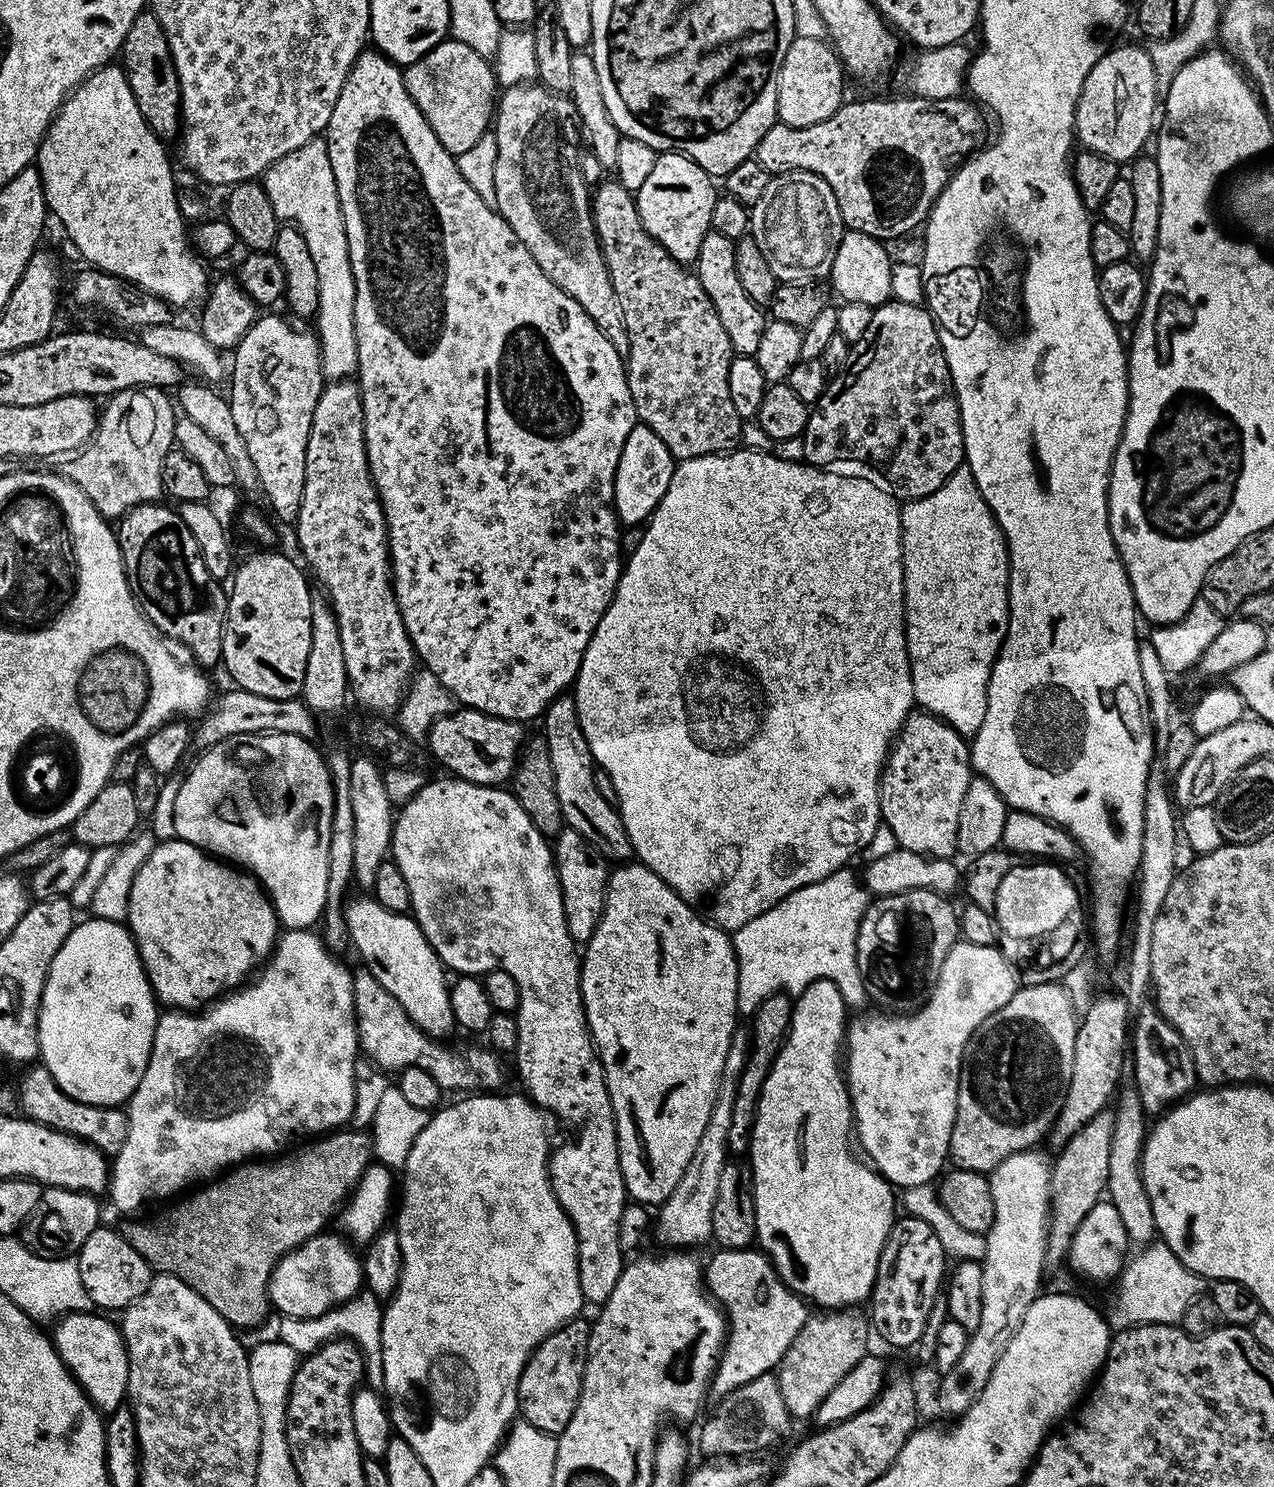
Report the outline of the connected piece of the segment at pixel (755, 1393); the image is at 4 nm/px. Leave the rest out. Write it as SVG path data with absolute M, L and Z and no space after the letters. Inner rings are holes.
M775 1373L759 1375L753 1381L731 1391L717 1402L710 1418L700 1430L700 1450L712 1460L750 1458L778 1443L787 1432L792 1417L778 1387Z

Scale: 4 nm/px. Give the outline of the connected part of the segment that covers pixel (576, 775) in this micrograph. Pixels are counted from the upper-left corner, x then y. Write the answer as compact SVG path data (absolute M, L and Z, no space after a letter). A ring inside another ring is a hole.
M565 694L550 702L542 717L542 723L544 723L542 735L546 740L551 765L554 768L554 790L557 791L563 823L578 834L582 834L582 838L586 838L586 842L590 842L594 850L602 853L605 860L631 861L634 853L630 834L626 834L626 826L622 822L617 805L606 802L606 798L598 794L598 786L594 782L598 765L590 754L586 734L582 734L575 695Z

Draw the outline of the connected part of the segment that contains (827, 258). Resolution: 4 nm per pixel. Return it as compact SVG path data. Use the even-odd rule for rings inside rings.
M781 172L773 175L768 181L762 198L750 209L748 227L754 242L766 257L770 270L774 270L777 281L785 284L803 284L805 282L820 282L831 277L834 266L834 254L838 254L838 246L844 233L844 219L838 210L838 198L834 198L834 190L821 176L812 172Z

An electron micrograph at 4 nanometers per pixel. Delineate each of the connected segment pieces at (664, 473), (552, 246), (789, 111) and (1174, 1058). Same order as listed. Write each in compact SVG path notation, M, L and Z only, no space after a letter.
M639 422L633 426L630 438L626 438L626 446L622 446L622 458L618 458L614 478L616 519L621 525L644 524L651 517L670 486L676 465L677 461L673 460L670 450L666 450L666 442L662 442L654 430Z
M539 82L514 84L505 87L503 91L499 93L498 103L494 109L494 135L498 142L498 162L494 162L494 194L496 195L494 207L496 211L499 212L502 219L510 226L510 230L514 230L514 234L518 234L522 246L526 246L526 250L530 250L534 262L538 262L538 266L542 266L544 273L547 274L567 296L574 298L574 302L578 302L578 306L582 306L582 310L586 310L586 314L590 314L590 318L596 323L598 330L602 330L602 334L606 334L610 346L614 346L614 350L618 350L618 354L621 358L624 358L628 355L626 322L622 322L622 306L618 306L618 294L614 294L614 286L610 282L608 267L604 261L604 256L600 252L600 240L596 237L596 227L594 226L594 218L592 217L590 184L588 188L587 182L584 181L584 172L580 169L580 152L576 149L576 136L572 133L574 130L577 131L577 128L576 108L572 105L572 101L567 95L552 92Z
M795 36L790 42L790 50L786 50L786 58L782 58L778 74L776 114L779 123L805 128L826 122L826 118L833 116L845 103L844 80L846 69L827 39Z
M1146 1002L1142 1010L1135 1013L1134 1025L1130 1032L1131 1079L1136 1080L1134 1090L1140 1099L1140 1106L1149 1117L1156 1118L1176 1107L1197 1091L1198 1081L1194 1058L1178 1030L1162 1018L1155 1003Z

